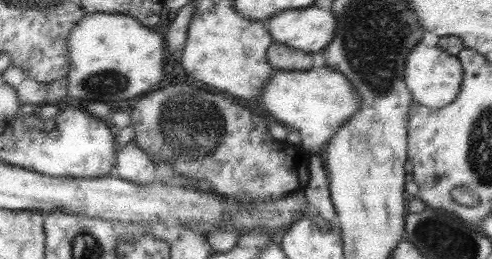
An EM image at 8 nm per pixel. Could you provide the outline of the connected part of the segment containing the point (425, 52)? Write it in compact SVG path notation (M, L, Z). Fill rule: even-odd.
M420 42L408 55L403 81L417 104L428 109L442 109L456 101L455 97L459 95L463 82L463 71L457 56L439 49L438 46L427 46Z

